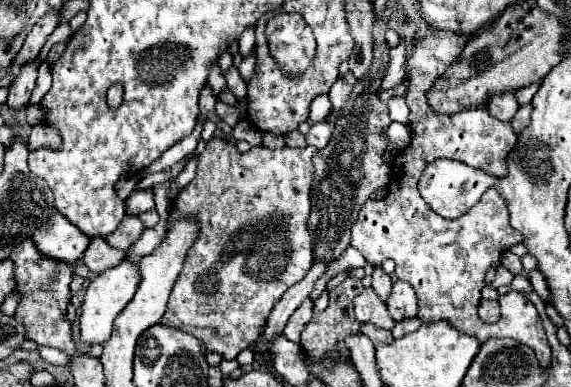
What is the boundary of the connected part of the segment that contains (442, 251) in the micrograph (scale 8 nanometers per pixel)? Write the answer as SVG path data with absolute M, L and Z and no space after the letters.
M421 25L415 31L411 55L403 65L405 79L409 81L405 101L411 111L407 121L411 129L411 143L393 159L393 173L385 199L369 199L361 207L359 219L351 229L351 245L371 265L381 265L381 261L387 257L397 263L397 277L409 281L417 293L417 317L423 323L449 321L455 329L475 337L479 343L485 343L491 337L515 339L517 343L523 343L535 351L541 369L549 369L551 347L545 337L539 313L529 299L517 291L500 295L501 318L495 325L483 323L477 315L487 269L501 259L501 253L507 247L521 243L521 233L509 225L505 199L495 187L489 187L481 201L469 209L469 213L457 219L445 219L433 213L417 189L417 179L421 177L423 169L441 157L463 161L465 165L481 169L487 175L499 179L507 175L507 155L517 145L517 133L513 131L511 123L503 123L489 115L487 101L455 115L437 115L427 103L427 91L435 85L433 81L437 81L453 63L457 63L457 57L461 59L461 53L471 37L471 33L453 33L435 29L431 25Z

